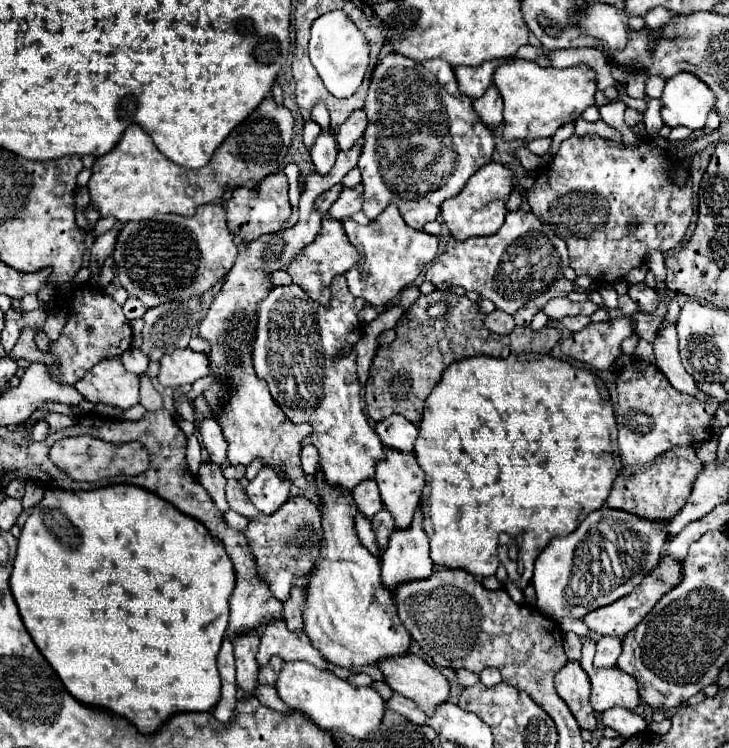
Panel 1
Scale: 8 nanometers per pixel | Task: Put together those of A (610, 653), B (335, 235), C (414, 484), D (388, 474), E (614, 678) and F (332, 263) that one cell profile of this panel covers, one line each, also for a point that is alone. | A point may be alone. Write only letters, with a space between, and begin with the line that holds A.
A
B F
C D
E

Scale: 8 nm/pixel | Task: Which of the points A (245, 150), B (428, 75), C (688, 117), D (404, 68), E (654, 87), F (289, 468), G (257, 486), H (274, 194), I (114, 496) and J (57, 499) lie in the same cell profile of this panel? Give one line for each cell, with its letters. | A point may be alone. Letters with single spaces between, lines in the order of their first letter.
A
B D
C
E
F
G
H
I J

